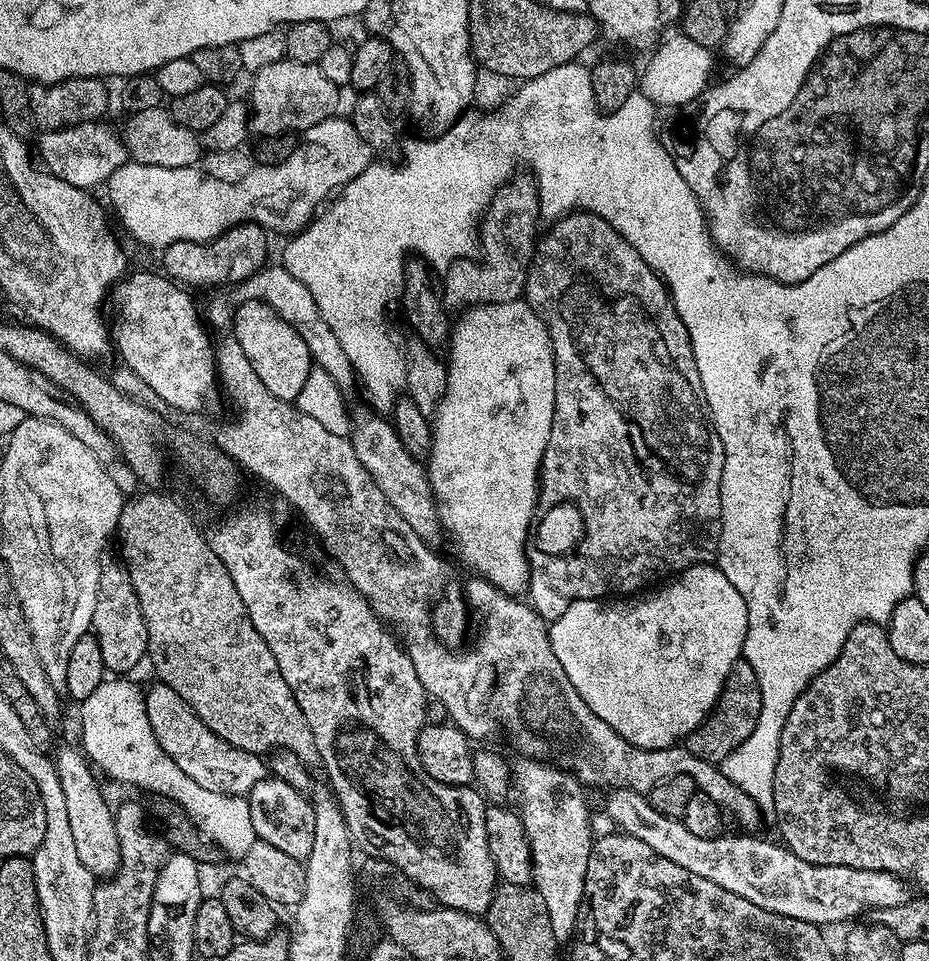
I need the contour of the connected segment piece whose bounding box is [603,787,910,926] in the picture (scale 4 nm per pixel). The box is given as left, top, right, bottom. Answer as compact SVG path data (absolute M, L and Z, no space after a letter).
M618 787L609 792L612 793L603 811L619 831L646 842L654 854L678 862L682 870L690 870L690 874L698 874L698 878L706 878L706 882L714 882L714 886L722 886L722 890L730 890L730 894L738 894L738 898L746 898L746 902L754 902L754 906L762 906L762 910L825 926L840 924L843 920L855 921L860 918L855 916L862 915L867 908L889 908L910 899L909 885L892 872L818 866L798 858L798 854L785 848L783 843L771 844L756 836L721 834L713 840L697 838L686 830L683 819L658 814L658 810L650 806L647 795Z

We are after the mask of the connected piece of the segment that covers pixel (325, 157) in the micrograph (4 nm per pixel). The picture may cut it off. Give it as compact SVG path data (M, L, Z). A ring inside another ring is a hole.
M340 114L310 126L299 140L300 145L285 160L252 168L236 181L203 176L196 166L174 169L129 162L110 174L107 203L112 203L127 230L140 243L157 250L183 240L207 244L227 228L245 222L258 224L272 234L295 234L307 228L317 209L345 184L358 178L374 160L373 151L358 136L351 119L343 120Z

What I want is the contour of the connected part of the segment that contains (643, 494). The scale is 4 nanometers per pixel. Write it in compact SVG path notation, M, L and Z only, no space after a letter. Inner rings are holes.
M577 210L551 225L552 233L539 241L534 259L528 269L528 277L524 283L523 299L536 311L538 318L546 326L552 343L552 357L556 371L556 401L554 402L554 422L550 430L550 442L546 442L544 457L540 463L540 497L536 500L534 530L528 533L528 586L527 603L536 609L542 619L549 622L562 618L566 610L575 600L598 600L611 597L621 588L621 593L632 594L669 574L685 572L691 564L711 564L716 560L716 551L720 548L720 483L722 482L722 466L724 465L724 447L722 438L718 438L716 427L712 421L712 411L706 402L706 394L702 390L702 378L698 374L698 366L694 362L694 350L690 342L690 334L678 314L672 301L672 293L664 285L657 272L614 230L601 216L593 212ZM560 498L570 498L570 506L560 508ZM554 508L554 520L580 520L578 538L572 544L558 552L538 550L538 536L542 536L544 520Z

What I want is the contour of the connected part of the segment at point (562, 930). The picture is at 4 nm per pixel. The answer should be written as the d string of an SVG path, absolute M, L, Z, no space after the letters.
M520 758L514 764L514 792L520 795L518 811L532 851L535 890L542 894L542 902L546 902L546 910L550 910L554 938L557 942L568 942L575 937L580 923L586 862L594 839L594 812L588 809L585 785L563 767L555 767L536 758Z

